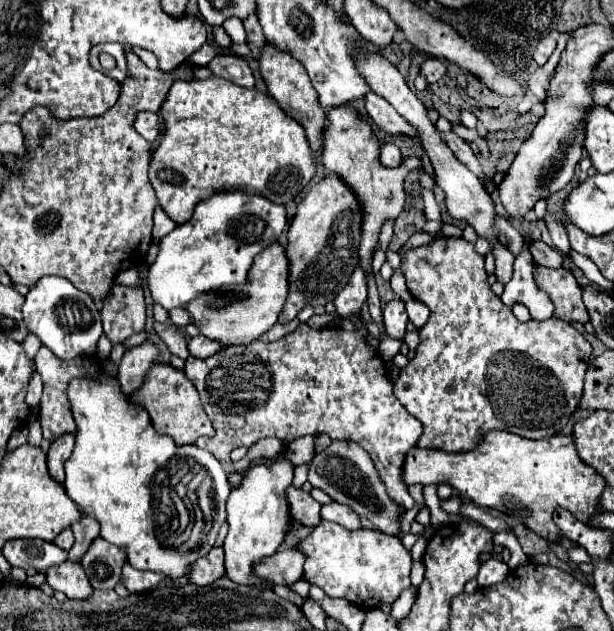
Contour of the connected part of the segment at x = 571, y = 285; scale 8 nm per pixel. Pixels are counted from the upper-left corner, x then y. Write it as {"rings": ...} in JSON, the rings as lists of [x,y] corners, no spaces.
{"rings":[[[536,266],[534,268],[534,280],[540,290],[544,290],[552,304],[554,304],[554,316],[558,320],[564,320],[568,324],[588,322],[588,312],[584,310],[584,302],[580,296],[580,286],[570,270],[566,268],[546,268]]]}

